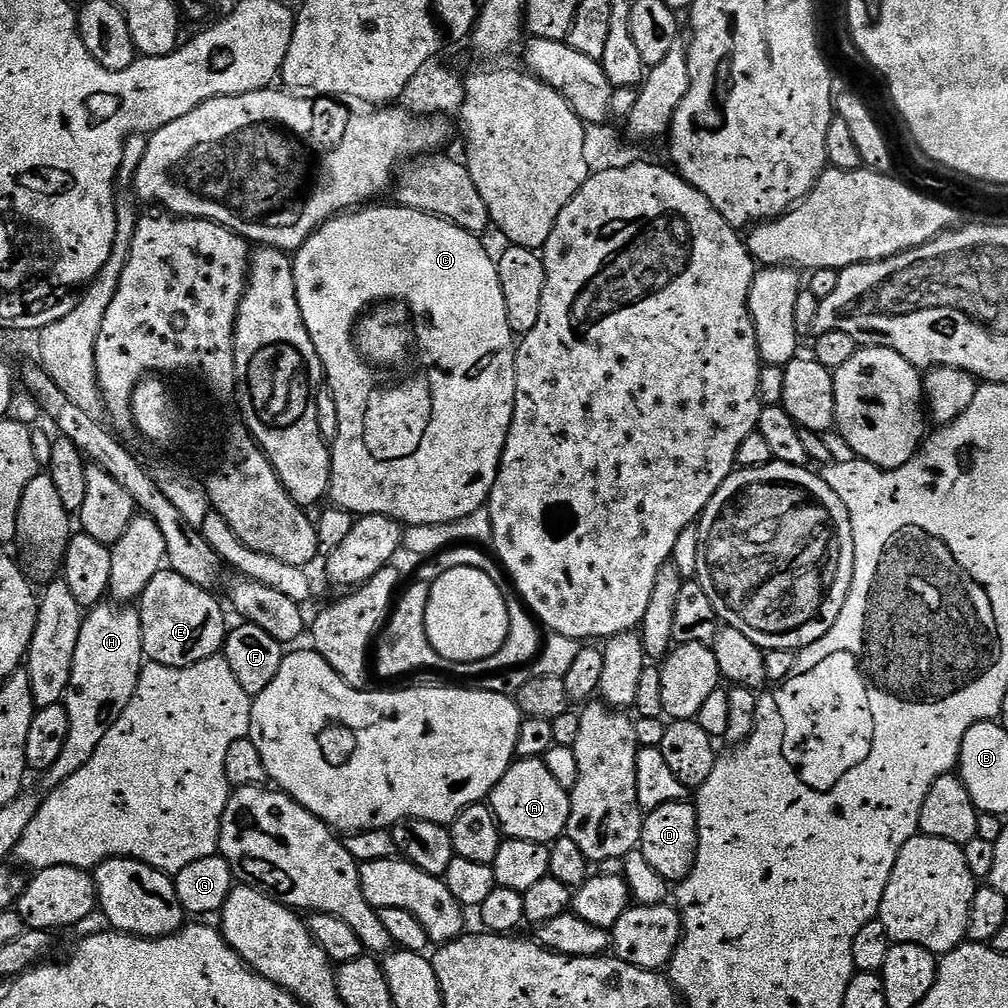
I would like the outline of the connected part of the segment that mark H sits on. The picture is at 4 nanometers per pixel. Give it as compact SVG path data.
M101 602L85 615L78 634L78 646L74 650L70 682L64 691L62 701L66 714L70 718L70 734L66 734L66 746L62 746L62 754L58 754L58 762L54 762L52 769L42 776L42 780L48 783L49 789L57 788L62 781L70 778L70 774L82 770L82 766L86 766L86 762L94 758L94 750L98 750L98 742L106 738L106 730L110 730L110 726L120 717L122 710L130 706L130 698L134 698L134 690L138 686L138 678L145 663L139 607L121 606L116 602Z

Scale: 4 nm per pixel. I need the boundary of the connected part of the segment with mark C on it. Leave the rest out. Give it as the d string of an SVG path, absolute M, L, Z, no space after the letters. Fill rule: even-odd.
M364 206L359 210L329 218L298 249L292 266L302 322L314 342L314 350L318 350L320 365L324 368L327 391L332 393L334 402L338 406L338 434L330 444L332 453L330 500L335 507L342 508L346 512L360 516L388 516L404 526L454 522L458 518L466 518L466 514L474 514L474 510L487 505L488 496L492 492L500 469L500 459L504 453L508 431L512 425L514 394L516 393L517 345L514 343L514 333L510 330L510 318L506 318L506 298L502 298L502 282L498 282L494 256L484 249L484 244L480 241L483 239L477 233L462 230L458 225L442 219L441 216L431 216L413 208L372 207L376 206ZM389 295L405 296L412 306L411 319L420 323L421 338L418 345L420 384L416 380L410 381L409 384L382 382L381 377L368 368L368 361L364 359L352 341L352 331L357 321L368 311L372 303Z

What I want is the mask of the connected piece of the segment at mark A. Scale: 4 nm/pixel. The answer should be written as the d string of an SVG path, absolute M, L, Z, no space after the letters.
M517 759L506 770L504 777L496 783L490 797L490 807L496 820L500 823L500 831L505 837L514 840L529 840L539 844L551 845L568 831L568 819L572 813L570 792L558 784L557 779L547 769L543 759Z

